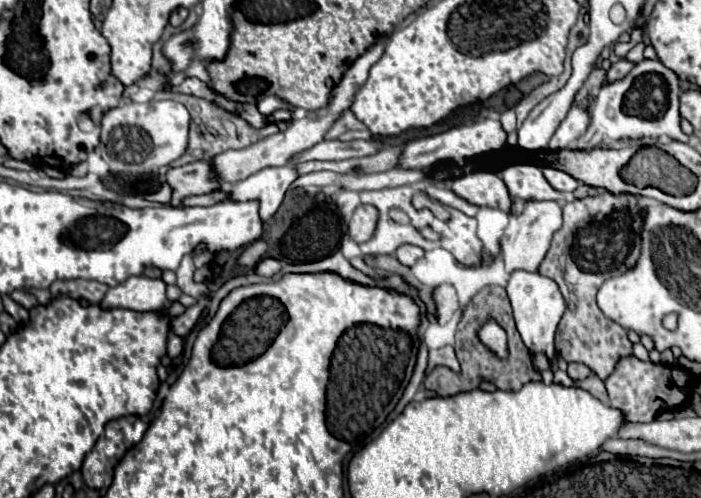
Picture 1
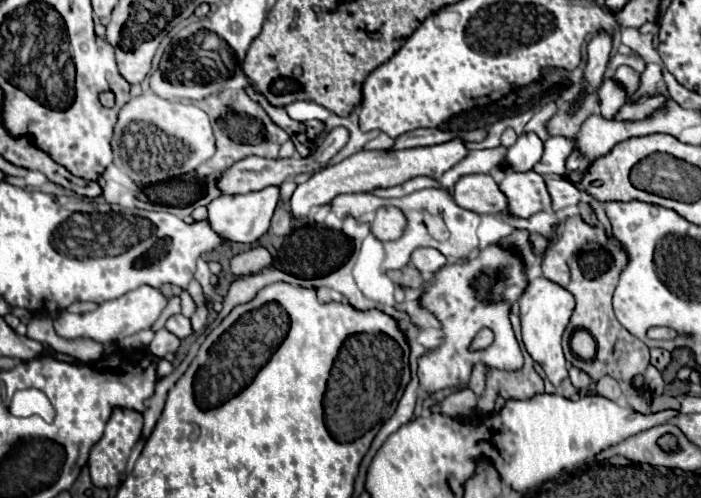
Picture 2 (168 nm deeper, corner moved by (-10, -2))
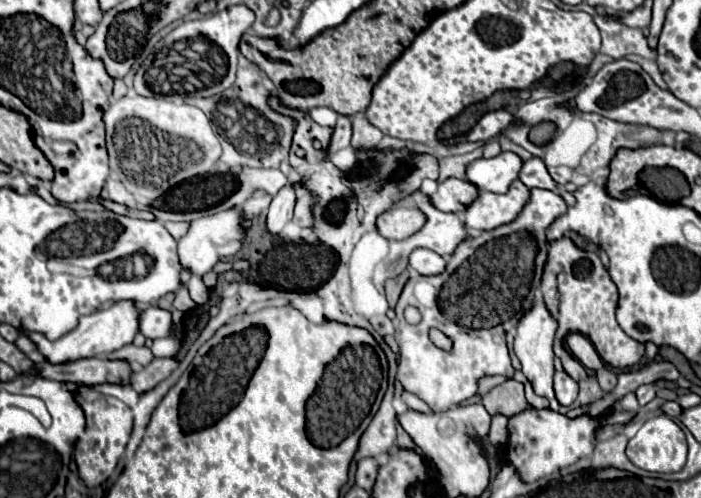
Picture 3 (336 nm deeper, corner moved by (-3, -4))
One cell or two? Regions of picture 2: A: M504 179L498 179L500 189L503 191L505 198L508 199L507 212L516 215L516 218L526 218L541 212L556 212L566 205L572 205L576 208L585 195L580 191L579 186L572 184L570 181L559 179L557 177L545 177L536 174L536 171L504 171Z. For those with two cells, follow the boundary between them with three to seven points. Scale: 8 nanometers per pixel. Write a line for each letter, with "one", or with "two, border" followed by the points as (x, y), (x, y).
A: two, border (546, 177), (543, 180), (551, 198), (552, 210)

